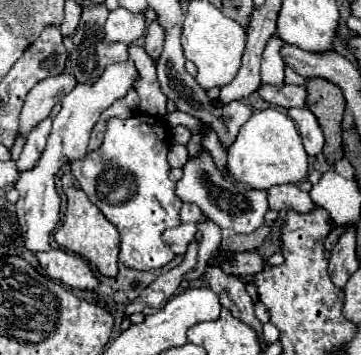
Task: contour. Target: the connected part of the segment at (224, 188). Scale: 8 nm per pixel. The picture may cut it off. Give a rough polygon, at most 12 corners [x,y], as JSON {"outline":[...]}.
{"outline":[[203,151],[175,183],[221,229],[265,225],[267,191],[225,181]]}

